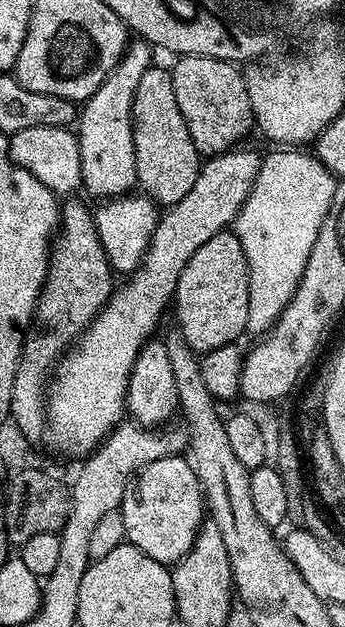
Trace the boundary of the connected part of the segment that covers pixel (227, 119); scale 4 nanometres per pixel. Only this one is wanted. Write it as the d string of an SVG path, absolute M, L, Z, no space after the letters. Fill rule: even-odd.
M181 56L174 62L175 68L170 69L173 94L177 94L181 118L185 118L185 126L189 126L189 138L193 138L200 157L219 156L246 141L243 139L255 128L246 75L238 72L232 61L212 56Z

